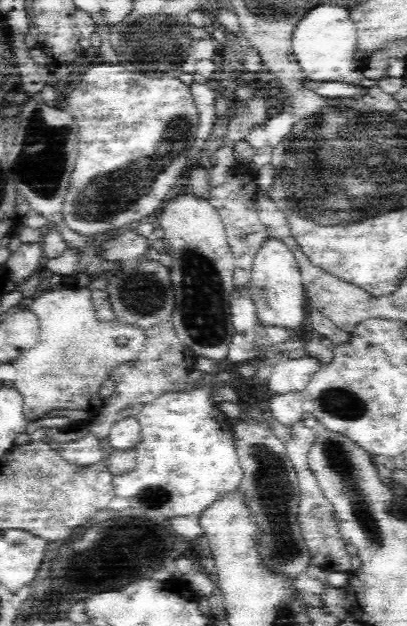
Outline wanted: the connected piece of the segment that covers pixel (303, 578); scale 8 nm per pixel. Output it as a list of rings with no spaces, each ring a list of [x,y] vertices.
[[[309,567],[305,573],[301,573],[295,581],[295,589],[299,591],[299,597],[307,607],[323,609],[325,595],[327,595],[327,571],[319,567]]]

